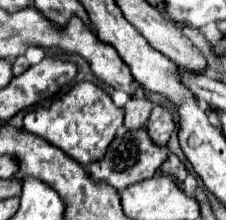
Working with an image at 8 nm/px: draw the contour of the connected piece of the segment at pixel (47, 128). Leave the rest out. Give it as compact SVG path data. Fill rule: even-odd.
M76 83L62 99L52 101L48 107L26 113L24 129L60 147L80 165L88 165L104 157L118 127L122 127L122 117L124 111L118 109L110 95L104 93L100 87L96 87L94 83Z

